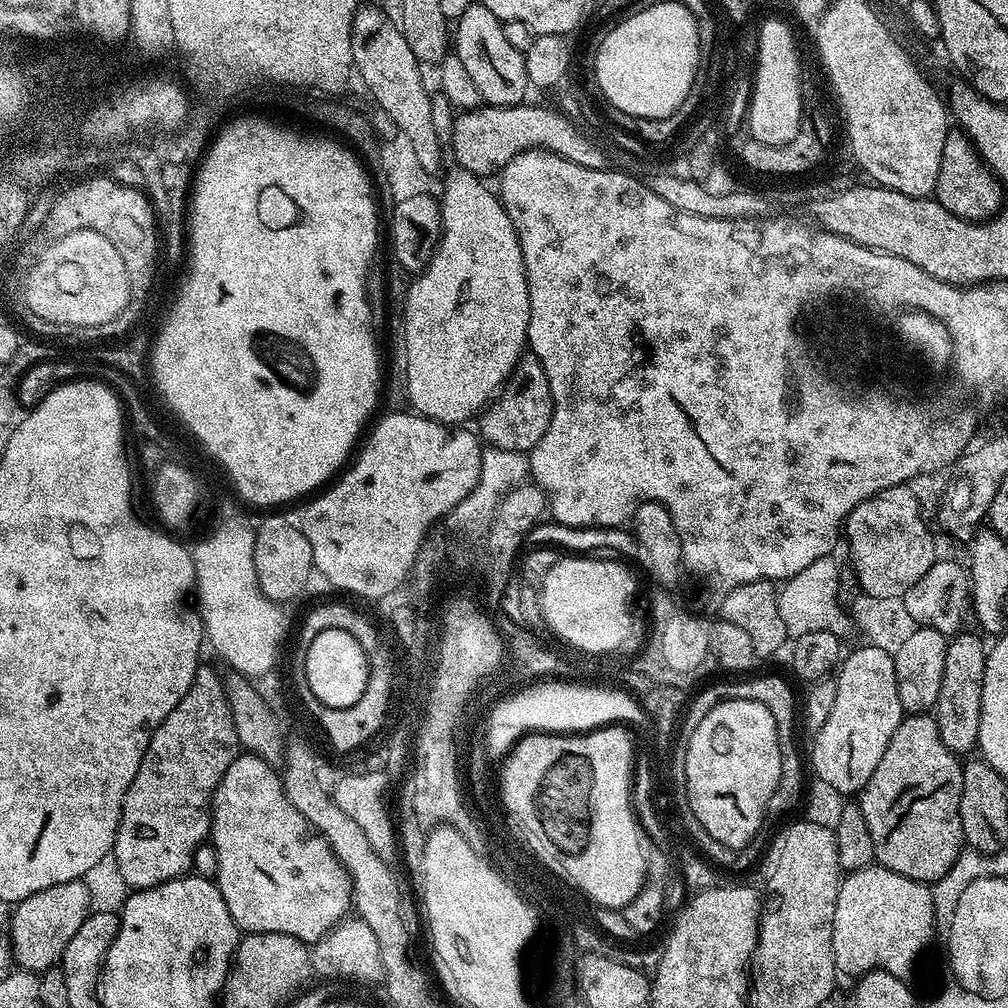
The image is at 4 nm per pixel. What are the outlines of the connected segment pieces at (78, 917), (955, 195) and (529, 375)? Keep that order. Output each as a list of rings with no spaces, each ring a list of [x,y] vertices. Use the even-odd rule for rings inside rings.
[[[83,879],[58,882],[58,886],[49,886],[47,890],[38,890],[38,894],[30,894],[30,898],[11,909],[12,921],[8,924],[6,939],[12,959],[27,972],[37,974],[57,967],[66,946],[70,946],[70,938],[74,938],[78,926],[86,922],[91,911],[90,891]]]
[[[949,130],[942,146],[942,166],[938,170],[934,193],[936,201],[958,218],[983,222],[992,219],[1000,211],[1005,203],[1004,196],[1005,189],[1000,187],[999,180],[976,153],[976,145],[963,132]]]
[[[525,354],[520,357],[516,368],[503,385],[502,394],[497,395],[483,409],[478,432],[485,445],[528,454],[542,438],[542,434],[546,434],[551,417],[552,395],[546,370],[542,370],[542,362],[538,362],[536,356]]]

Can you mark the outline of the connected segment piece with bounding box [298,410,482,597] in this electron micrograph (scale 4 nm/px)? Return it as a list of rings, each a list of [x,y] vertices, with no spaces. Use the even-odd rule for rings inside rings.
[[[408,410],[392,412],[374,424],[371,425],[372,433],[371,428],[367,433],[368,441],[367,436],[363,441],[364,449],[362,444],[347,465],[348,473],[346,468],[335,483],[313,495],[307,501],[309,504],[305,506],[304,513],[298,517],[306,542],[310,542],[315,571],[319,575],[321,572],[334,587],[353,597],[372,597],[400,580],[404,560],[410,558],[418,534],[424,533],[424,523],[432,520],[434,514],[446,512],[448,504],[461,501],[459,496],[468,496],[482,470],[481,441],[475,431],[467,432],[467,427],[439,424],[437,420],[427,420],[425,416]]]

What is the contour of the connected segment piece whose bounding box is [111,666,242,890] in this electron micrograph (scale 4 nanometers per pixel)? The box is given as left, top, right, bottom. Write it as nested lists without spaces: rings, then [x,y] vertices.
[[[201,666],[196,669],[190,690],[186,690],[178,706],[174,706],[158,730],[154,730],[150,746],[138,766],[138,774],[134,774],[130,790],[126,790],[116,844],[111,853],[116,856],[118,868],[129,889],[158,886],[167,880],[178,879],[191,869],[194,850],[209,839],[212,831],[212,797],[216,795],[216,788],[226,770],[230,770],[230,762],[234,762],[241,752],[221,673]]]

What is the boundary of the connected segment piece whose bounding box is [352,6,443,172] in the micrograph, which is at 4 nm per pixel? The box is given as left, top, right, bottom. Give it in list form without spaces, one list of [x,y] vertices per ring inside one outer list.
[[[361,6],[356,10],[356,17],[352,19],[352,62],[363,88],[374,91],[384,108],[406,130],[422,164],[428,170],[440,172],[443,165],[441,137],[440,132],[432,132],[435,125],[430,121],[436,118],[436,112],[428,110],[433,99],[432,96],[424,96],[427,85],[422,78],[422,65],[399,27],[392,25],[391,28],[387,18],[376,8]]]

